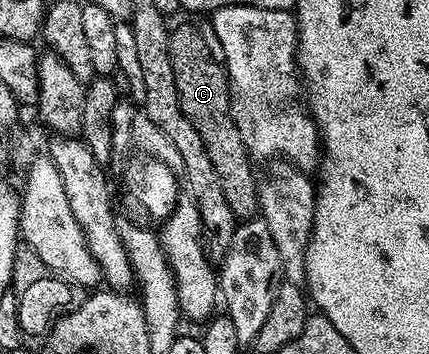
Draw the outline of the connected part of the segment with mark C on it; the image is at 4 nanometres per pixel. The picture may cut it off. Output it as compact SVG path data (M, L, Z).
M192 24L170 27L168 53L172 57L172 73L176 73L180 109L184 109L184 117L192 121L192 129L200 133L200 141L204 141L204 149L208 149L208 161L212 161L212 169L216 169L228 209L234 214L235 220L245 221L259 214L259 180L254 179L254 171L250 168L251 158L243 145L238 126L234 124L234 116L230 114L230 80L226 78L226 68L216 58L212 47L211 51L205 37Z

